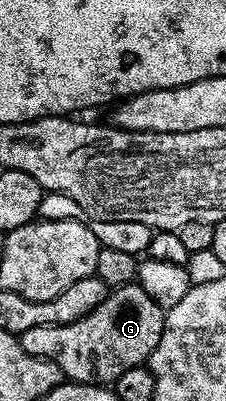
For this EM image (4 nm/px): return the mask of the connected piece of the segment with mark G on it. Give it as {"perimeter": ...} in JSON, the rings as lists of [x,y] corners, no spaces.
{"perimeter":[[[135,281],[113,288],[110,296],[80,321],[67,327],[28,329],[21,335],[20,342],[28,353],[60,365],[69,382],[110,385],[120,377],[120,373],[149,360],[160,341],[165,320],[164,308]]]}

